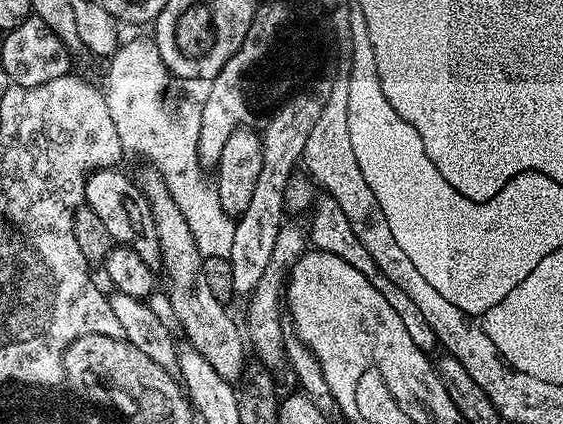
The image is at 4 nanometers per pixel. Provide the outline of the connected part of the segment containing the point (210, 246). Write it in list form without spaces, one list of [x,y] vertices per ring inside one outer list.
[[[152,35],[149,36],[137,36],[134,40],[129,40],[120,45],[117,51],[113,53],[112,56],[108,57],[107,64],[109,64],[109,69],[105,72],[105,84],[103,83],[103,91],[105,94],[105,101],[107,102],[107,110],[111,110],[111,118],[115,121],[115,130],[119,130],[119,142],[121,143],[122,149],[126,153],[138,152],[141,156],[150,156],[151,159],[157,160],[160,158],[164,152],[177,152],[181,148],[181,156],[185,161],[182,162],[181,168],[182,172],[177,172],[172,177],[168,177],[167,183],[169,186],[169,193],[171,198],[175,198],[175,206],[179,206],[179,210],[183,210],[183,218],[186,219],[187,227],[191,232],[191,238],[195,240],[195,246],[199,250],[199,254],[203,258],[223,258],[224,260],[229,259],[231,254],[231,245],[233,239],[235,238],[235,226],[237,225],[236,219],[229,216],[223,206],[219,206],[219,194],[217,193],[217,185],[212,179],[209,180],[205,177],[206,169],[203,167],[201,159],[197,157],[197,143],[199,142],[199,122],[201,121],[201,110],[196,103],[192,104],[191,101],[185,100],[181,105],[178,106],[177,112],[172,112],[171,109],[165,105],[165,100],[161,97],[161,87],[165,84],[165,76],[167,77],[167,69],[163,61],[161,61],[161,55],[159,54],[159,46],[157,45],[156,39]]]

